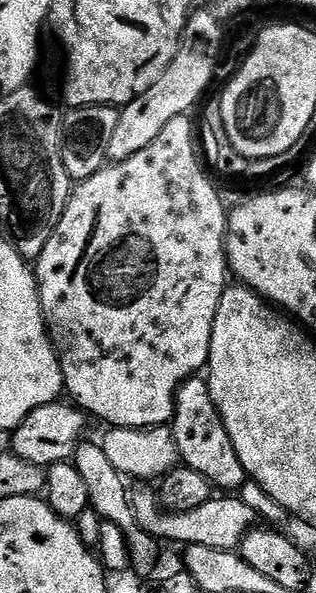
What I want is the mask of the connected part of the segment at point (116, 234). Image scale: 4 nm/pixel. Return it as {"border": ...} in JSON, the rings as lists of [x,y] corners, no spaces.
{"border":[[[187,114],[173,118],[159,131],[157,138],[149,142],[149,146],[145,146],[127,160],[104,166],[100,172],[82,181],[72,191],[65,214],[57,230],[53,230],[53,238],[45,242],[45,250],[37,261],[39,301],[43,307],[43,320],[47,324],[47,334],[51,337],[55,352],[59,356],[66,395],[88,417],[96,416],[111,428],[145,429],[170,425],[171,419],[175,417],[175,393],[186,380],[202,373],[211,359],[213,322],[217,318],[217,306],[221,302],[221,294],[229,286],[227,267],[229,211],[221,206],[221,200],[218,198],[219,188],[207,177],[207,172],[199,161],[199,152],[195,149],[195,128],[191,125],[191,118]]]}

